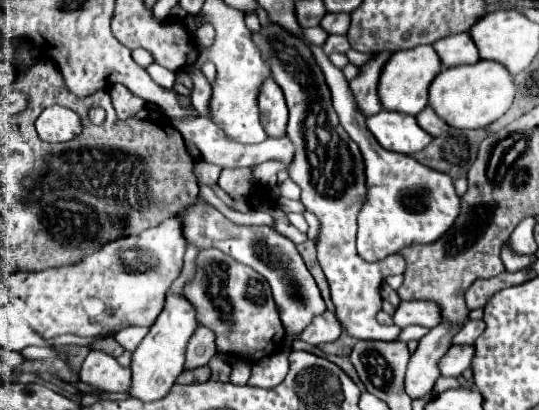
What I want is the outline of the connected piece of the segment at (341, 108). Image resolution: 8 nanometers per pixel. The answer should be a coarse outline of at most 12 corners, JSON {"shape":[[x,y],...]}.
{"shape":[[312,47],[340,125],[360,147],[358,253],[380,261],[438,241],[454,179],[378,145],[348,81]]}

